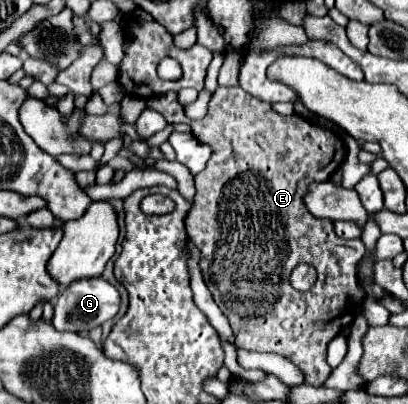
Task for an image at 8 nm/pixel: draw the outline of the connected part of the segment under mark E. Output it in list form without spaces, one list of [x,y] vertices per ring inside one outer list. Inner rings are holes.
[[[217,87],[215,89],[215,95],[211,97],[211,103],[209,103],[209,111],[203,119],[199,121],[193,121],[185,115],[185,107],[179,103],[177,99],[177,91],[169,91],[165,95],[159,95],[159,97],[153,97],[147,101],[147,107],[151,109],[157,109],[159,113],[165,115],[165,119],[173,119],[173,123],[187,123],[191,125],[191,131],[193,135],[197,137],[197,141],[209,145],[213,149],[209,161],[207,161],[207,167],[195,175],[195,187],[197,187],[197,195],[195,195],[195,205],[191,207],[191,211],[187,213],[187,219],[185,219],[185,227],[187,227],[187,235],[193,239],[193,243],[201,249],[201,271],[203,271],[203,279],[205,279],[205,285],[209,287],[215,303],[219,305],[219,309],[227,315],[229,319],[229,325],[233,327],[233,335],[235,335],[235,343],[239,349],[253,349],[253,351],[271,351],[271,353],[277,353],[277,355],[283,355],[287,357],[289,361],[293,361],[303,373],[305,373],[305,379],[309,385],[315,385],[315,387],[321,387],[323,381],[329,377],[331,373],[331,367],[327,365],[325,361],[325,349],[327,349],[327,343],[345,327],[353,321],[351,315],[345,315],[349,303],[355,299],[355,315],[361,311],[361,303],[363,303],[363,289],[359,287],[357,283],[357,261],[363,257],[365,253],[365,245],[361,239],[341,239],[335,235],[335,229],[333,229],[333,219],[319,219],[319,217],[313,217],[305,205],[305,195],[309,193],[309,185],[311,183],[321,183],[321,181],[327,181],[331,177],[333,171],[337,171],[341,167],[341,163],[345,161],[345,145],[343,145],[343,139],[329,131],[329,129],[319,129],[317,125],[313,125],[311,121],[307,121],[305,117],[297,117],[297,115],[281,115],[277,113],[269,103],[263,103],[255,97],[251,97],[249,93],[245,93],[241,87]],[[299,263],[309,263],[317,269],[319,277],[317,277],[317,283],[313,285],[313,289],[305,291],[305,293],[299,293],[295,291],[291,285],[289,285],[289,273],[293,271],[295,265]]]

